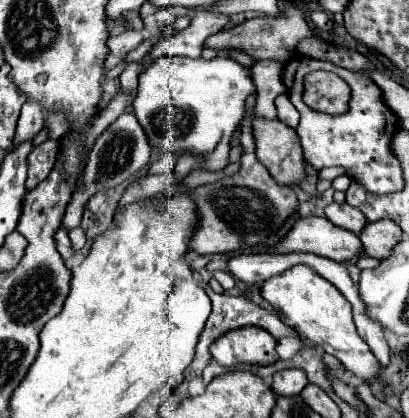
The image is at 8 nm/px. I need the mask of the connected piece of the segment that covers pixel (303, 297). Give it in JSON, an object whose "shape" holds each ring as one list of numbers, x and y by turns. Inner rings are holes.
{"shape":[[296,265,286,271,286,275,268,279,262,285,262,297,274,307,274,311,292,327,294,331,306,335,310,341,320,345,326,353,334,355,350,373,354,373,364,383,378,381,382,375,380,361,372,355,368,343,360,339,352,321,352,309,346,297,318,273,306,265]]}

